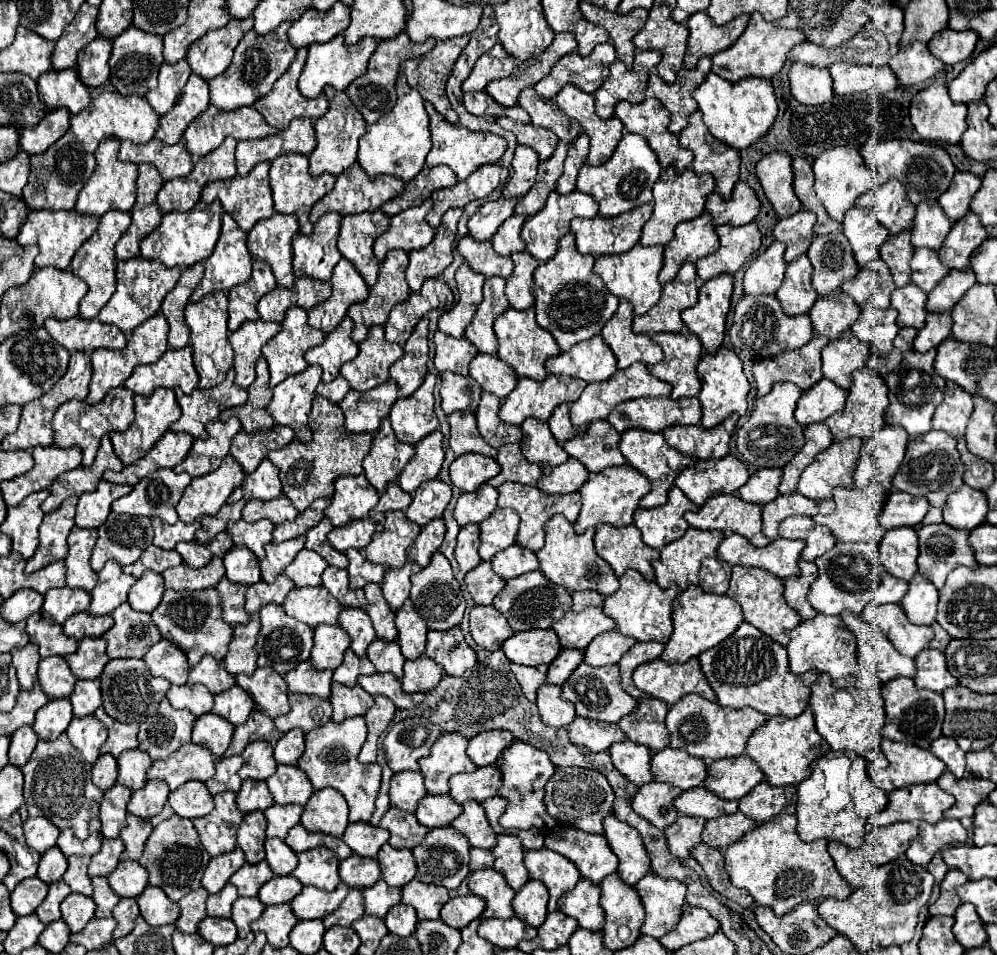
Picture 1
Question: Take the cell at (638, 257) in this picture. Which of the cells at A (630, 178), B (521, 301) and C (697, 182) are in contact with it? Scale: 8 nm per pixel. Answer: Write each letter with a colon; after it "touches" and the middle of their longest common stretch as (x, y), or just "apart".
A: apart
B: apart
C: touches (650, 245)

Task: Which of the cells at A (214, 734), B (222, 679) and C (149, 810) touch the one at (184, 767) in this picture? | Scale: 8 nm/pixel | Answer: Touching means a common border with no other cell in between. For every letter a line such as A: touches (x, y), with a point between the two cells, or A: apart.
A: touches (205, 747)
B: apart
C: touches (161, 780)

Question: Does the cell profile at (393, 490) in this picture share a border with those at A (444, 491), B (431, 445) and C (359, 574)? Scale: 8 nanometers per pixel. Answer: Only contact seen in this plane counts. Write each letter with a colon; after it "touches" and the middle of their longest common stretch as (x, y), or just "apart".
A: touches (410, 502)
B: touches (402, 488)
C: apart

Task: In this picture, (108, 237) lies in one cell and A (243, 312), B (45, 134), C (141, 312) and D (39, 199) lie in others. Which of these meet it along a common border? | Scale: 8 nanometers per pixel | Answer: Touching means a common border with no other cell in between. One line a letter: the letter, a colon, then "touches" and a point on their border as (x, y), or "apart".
A: apart
B: apart
C: touches (113, 292)
D: apart

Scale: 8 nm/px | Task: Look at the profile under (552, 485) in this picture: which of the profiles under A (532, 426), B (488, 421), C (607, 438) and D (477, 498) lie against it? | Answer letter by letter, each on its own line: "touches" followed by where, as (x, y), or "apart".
A: touches (557, 464)
B: apart
C: touches (581, 463)
D: apart

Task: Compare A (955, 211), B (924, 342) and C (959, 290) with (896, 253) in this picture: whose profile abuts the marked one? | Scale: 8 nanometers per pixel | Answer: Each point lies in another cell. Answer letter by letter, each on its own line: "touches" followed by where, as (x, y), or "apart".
A: apart
B: apart
C: apart

